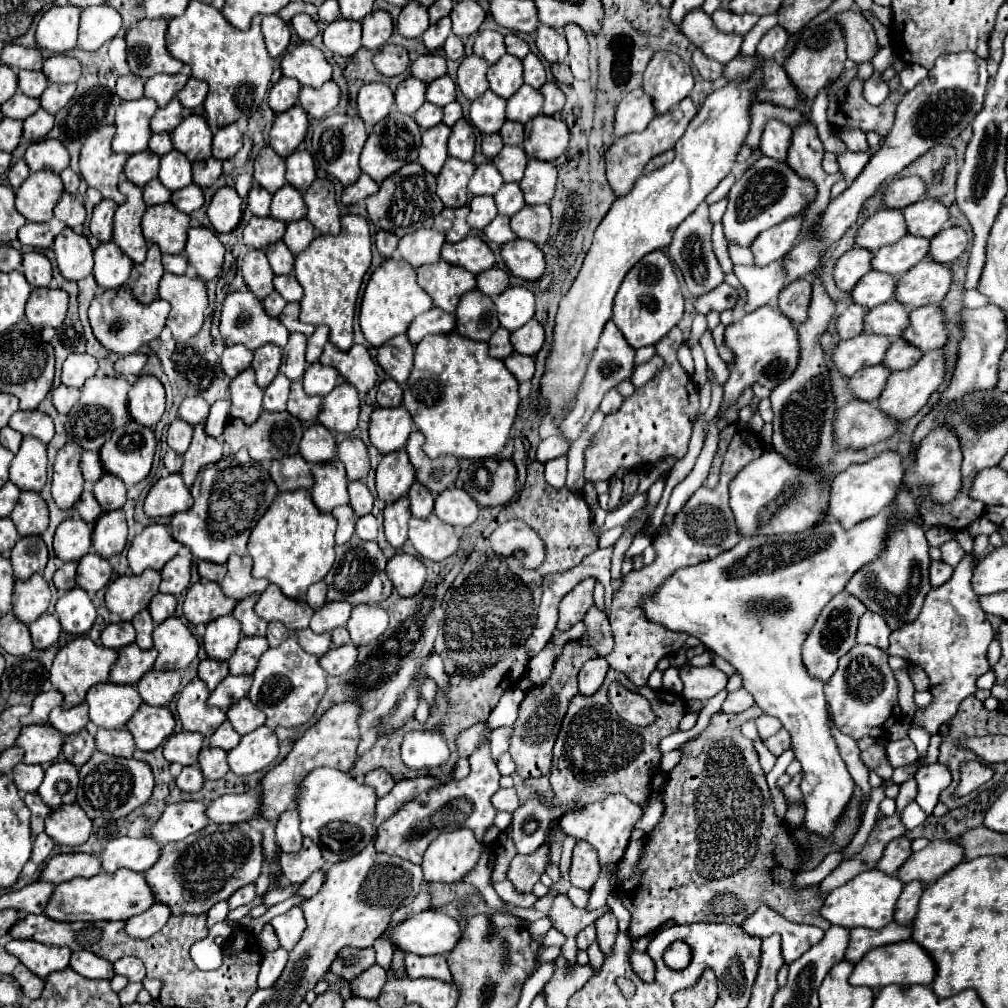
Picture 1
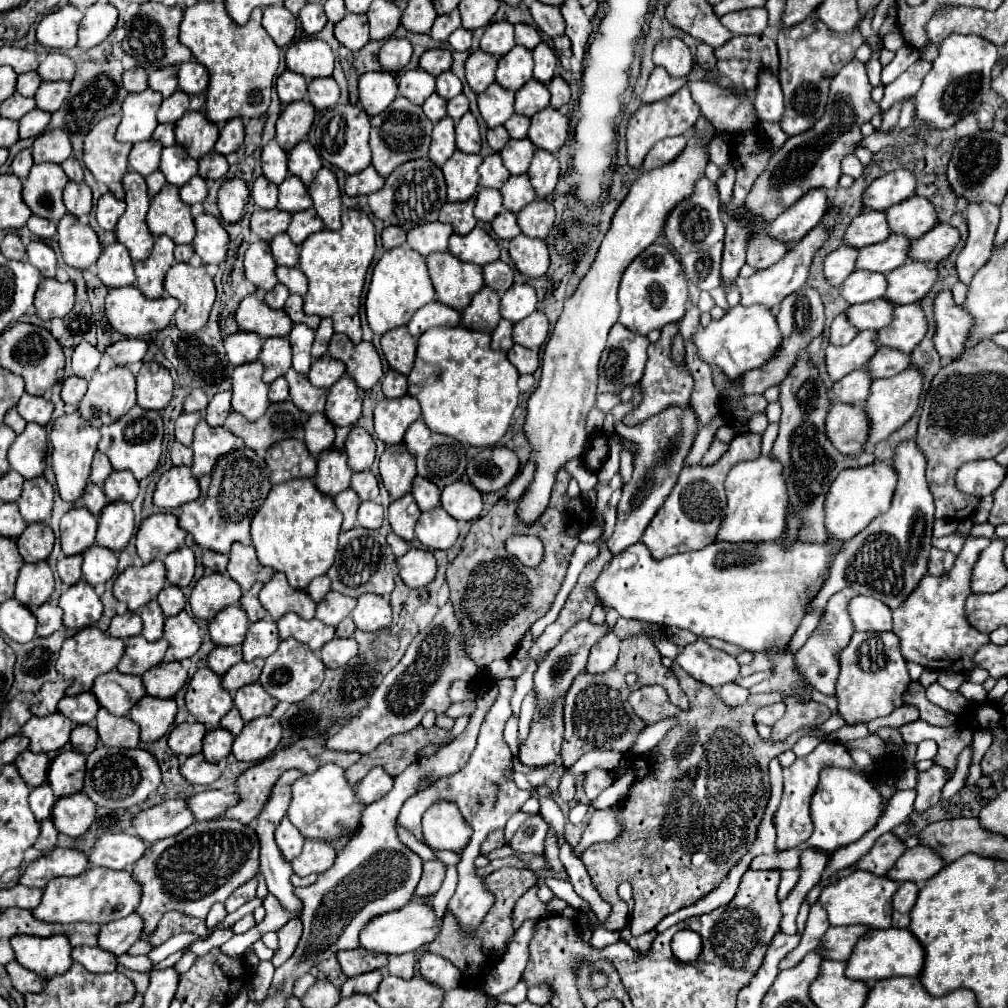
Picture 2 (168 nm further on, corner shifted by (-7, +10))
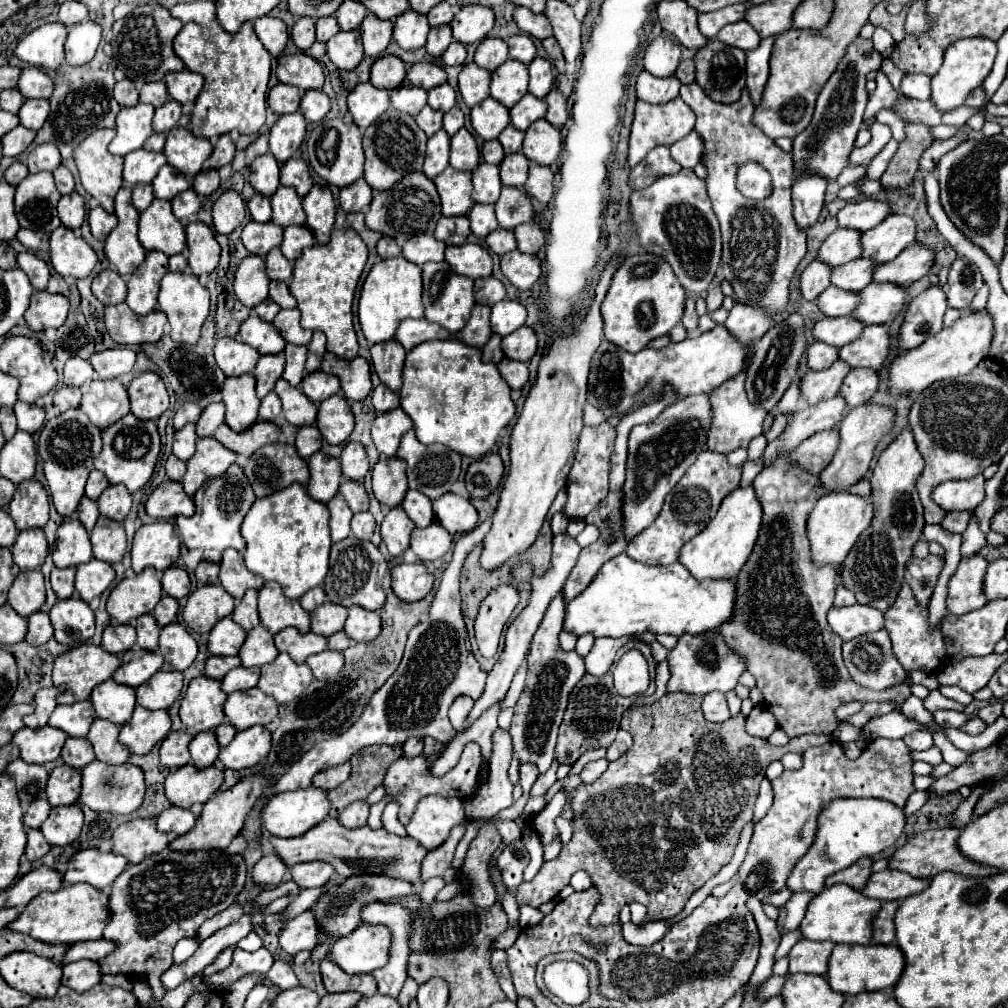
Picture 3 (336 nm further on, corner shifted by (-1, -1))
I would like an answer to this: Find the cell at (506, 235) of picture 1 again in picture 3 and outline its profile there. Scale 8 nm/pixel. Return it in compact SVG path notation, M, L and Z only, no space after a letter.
M500 227L486 237L486 243L488 243L488 247L490 247L494 253L498 253L498 255L504 255L504 253L516 249L514 233L508 231L508 229L500 229Z

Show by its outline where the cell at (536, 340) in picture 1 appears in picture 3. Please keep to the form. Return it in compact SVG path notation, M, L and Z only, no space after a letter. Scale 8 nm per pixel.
M520 327L516 333L510 333L502 339L502 351L508 359L530 361L538 349L538 337L532 327Z

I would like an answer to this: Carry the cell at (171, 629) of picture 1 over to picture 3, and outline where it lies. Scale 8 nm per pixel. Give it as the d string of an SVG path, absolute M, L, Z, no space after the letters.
M170 623L160 633L158 653L164 657L162 671L186 671L198 655L198 643L180 623Z

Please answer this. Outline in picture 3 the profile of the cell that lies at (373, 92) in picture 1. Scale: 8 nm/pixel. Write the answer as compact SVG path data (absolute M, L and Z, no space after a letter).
M358 83L348 95L348 109L354 115L354 123L366 129L390 107L386 89L378 89L372 83Z

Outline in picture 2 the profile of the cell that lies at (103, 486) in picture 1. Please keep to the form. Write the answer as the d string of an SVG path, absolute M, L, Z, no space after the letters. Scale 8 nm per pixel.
M112 472L110 478L104 482L104 494L110 502L122 500L122 502L134 502L138 494L138 480L130 472Z

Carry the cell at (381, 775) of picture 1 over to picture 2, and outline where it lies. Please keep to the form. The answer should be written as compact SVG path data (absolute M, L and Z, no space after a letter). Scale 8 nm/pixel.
M382 768L370 770L366 774L366 778L362 778L362 782L356 786L358 802L368 806L368 804L380 800L382 796L386 796L392 790L392 782L394 782L394 778L390 774L386 774Z

